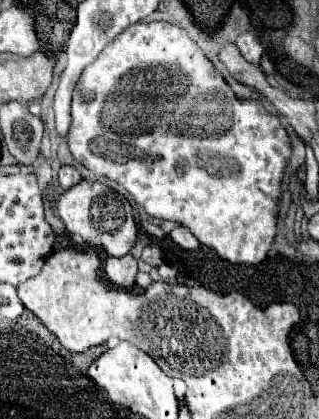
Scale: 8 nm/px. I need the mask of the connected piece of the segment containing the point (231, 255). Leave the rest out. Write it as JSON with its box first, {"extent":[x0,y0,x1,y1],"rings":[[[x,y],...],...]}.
{"extent":[67,21,291,265],"rings":[[[165,21],[159,23],[135,23],[127,27],[113,43],[109,43],[99,57],[87,65],[81,73],[81,79],[73,91],[73,103],[71,103],[71,129],[67,133],[67,143],[73,153],[73,157],[85,165],[91,173],[97,177],[107,177],[115,183],[119,183],[151,217],[157,219],[169,219],[177,221],[181,225],[187,225],[193,235],[207,247],[215,249],[215,253],[221,259],[227,259],[231,263],[245,263],[245,265],[257,265],[267,257],[267,251],[271,247],[275,225],[277,225],[277,203],[279,203],[279,183],[283,177],[283,169],[287,165],[287,157],[291,153],[287,131],[281,127],[279,119],[267,113],[257,103],[239,103],[239,99],[233,95],[231,87],[223,81],[219,71],[213,67],[213,63],[201,53],[201,49],[189,39],[189,35]]]}

